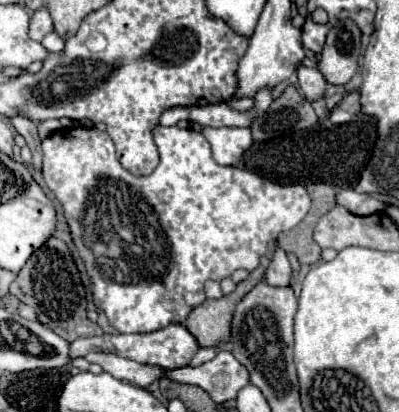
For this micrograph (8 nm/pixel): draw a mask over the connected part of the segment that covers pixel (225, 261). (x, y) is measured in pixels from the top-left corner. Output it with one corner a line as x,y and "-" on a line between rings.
75,126
75,128
63,128
51,136
47,136
43,140
43,178
47,182
47,186
55,192
55,196
59,198
59,202
63,204
69,228
71,228
71,236
73,242
85,262
85,268
91,276
91,284
93,284
93,298
95,304
103,308
103,312
107,314
109,322
123,334
147,334
147,332
155,332
161,330
169,324
181,324
185,322
185,318
189,316
189,312
199,306
203,302
203,284
205,280
217,280
221,282
223,278
231,276
237,268
245,268
245,270
255,270
255,266
259,264
259,258
267,252
267,244
275,242
277,236
285,230
295,228
305,214
309,212
311,200
307,190
301,184
279,184
279,182
269,182
263,176
251,172
251,170
241,170
235,166
219,166
213,156
211,156
211,146
205,140
205,136
201,132
195,132
191,128
165,128
165,126
155,126
153,130
154,142
157,146
161,162
159,168
153,170
153,174
149,176
133,176
129,174
115,156
115,146
113,140
109,138
107,132
99,132
97,128
83,128
83,126

